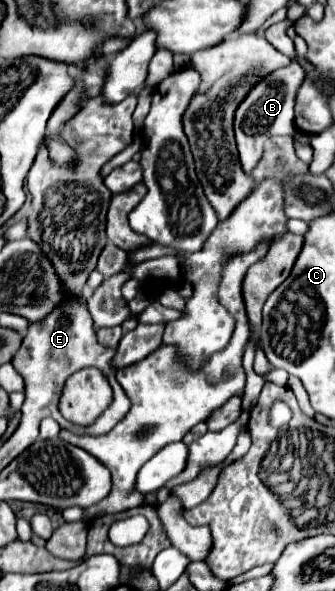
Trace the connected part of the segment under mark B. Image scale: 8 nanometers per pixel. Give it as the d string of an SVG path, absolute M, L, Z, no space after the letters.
M291 60L287 68L281 68L267 78L263 78L243 100L243 104L237 108L235 114L235 136L237 136L237 146L239 146L239 160L243 172L251 174L257 166L257 162L263 156L263 144L271 136L277 134L289 134L293 136L295 124L293 124L293 100L295 100L295 88L299 88L305 72L297 60Z

